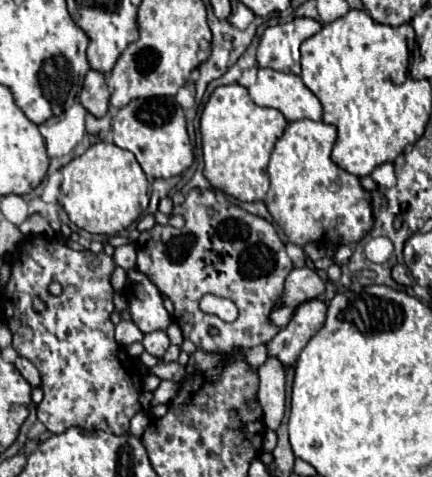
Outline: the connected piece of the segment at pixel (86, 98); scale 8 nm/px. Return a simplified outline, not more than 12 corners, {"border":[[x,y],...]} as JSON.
{"border":[[90,70],[80,92],[92,116],[108,112],[110,90],[104,74]]}

